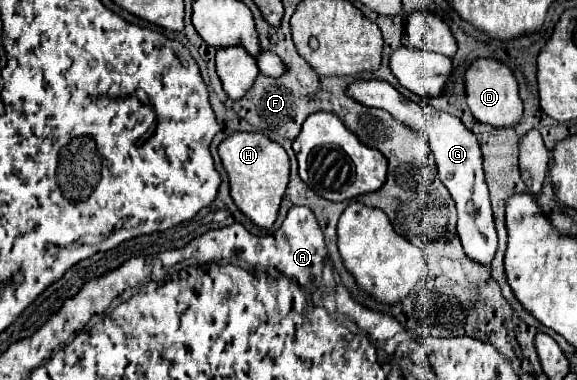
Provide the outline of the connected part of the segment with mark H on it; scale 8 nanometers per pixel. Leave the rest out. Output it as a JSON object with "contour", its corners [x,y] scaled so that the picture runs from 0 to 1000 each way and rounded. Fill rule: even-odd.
{"contour":[[[400,350],[380,382],[380,413],[397,466],[407,545],[449,603],[466,603],[480,576],[487,518],[501,482],[501,413],[487,382],[452,350]]]}

